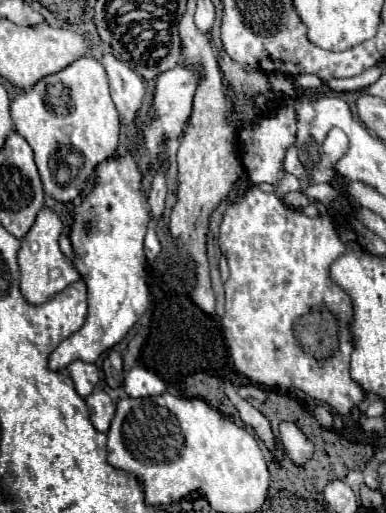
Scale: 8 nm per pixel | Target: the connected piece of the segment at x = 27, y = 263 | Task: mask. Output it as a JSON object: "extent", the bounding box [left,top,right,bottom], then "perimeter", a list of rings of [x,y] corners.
{"extent":[19,207,81,305],"perimeter":[[[43,207],[37,213],[37,219],[35,219],[33,227],[29,229],[29,233],[21,239],[21,251],[19,251],[21,293],[33,305],[45,303],[47,299],[51,299],[51,295],[59,293],[61,289],[65,289],[73,281],[81,279],[81,275],[75,269],[75,265],[59,249],[59,237],[61,237],[61,233],[63,233],[63,221],[59,219],[59,215],[53,209]]]}

